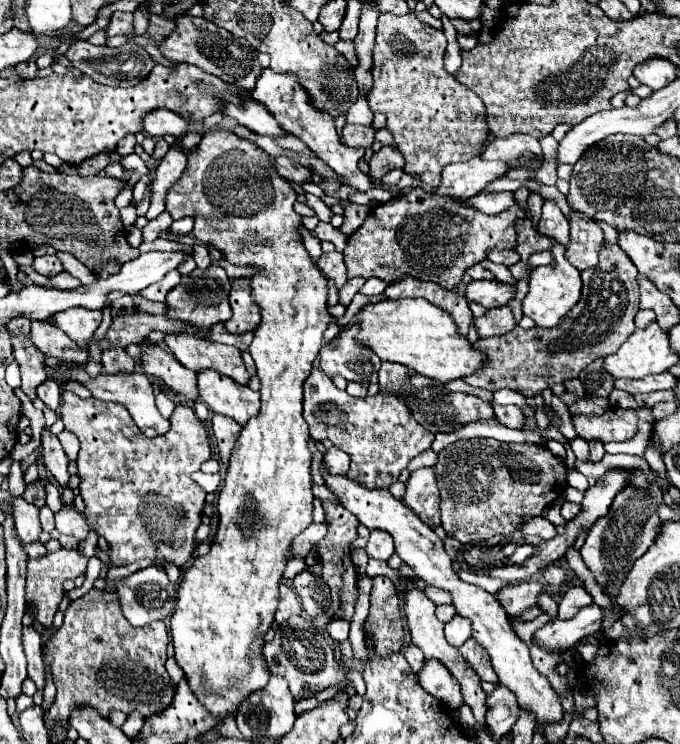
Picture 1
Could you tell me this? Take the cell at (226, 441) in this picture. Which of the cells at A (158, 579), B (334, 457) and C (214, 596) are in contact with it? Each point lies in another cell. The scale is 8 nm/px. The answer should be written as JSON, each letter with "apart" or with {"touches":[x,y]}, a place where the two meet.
{"A":"apart","B":"apart","C":{"touches":[233,446]}}

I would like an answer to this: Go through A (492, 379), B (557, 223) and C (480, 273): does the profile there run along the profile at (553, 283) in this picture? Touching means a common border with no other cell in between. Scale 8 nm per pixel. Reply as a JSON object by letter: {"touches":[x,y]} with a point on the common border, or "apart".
{"A":{"touches":[570,308]},"B":{"touches":[559,242]},"C":"apart"}

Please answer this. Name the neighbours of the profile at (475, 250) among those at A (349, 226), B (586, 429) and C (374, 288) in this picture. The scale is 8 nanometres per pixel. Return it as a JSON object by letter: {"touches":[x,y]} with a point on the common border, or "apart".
{"A":{"touches":[362,223]},"B":"apart","C":{"touches":[378,278]}}

